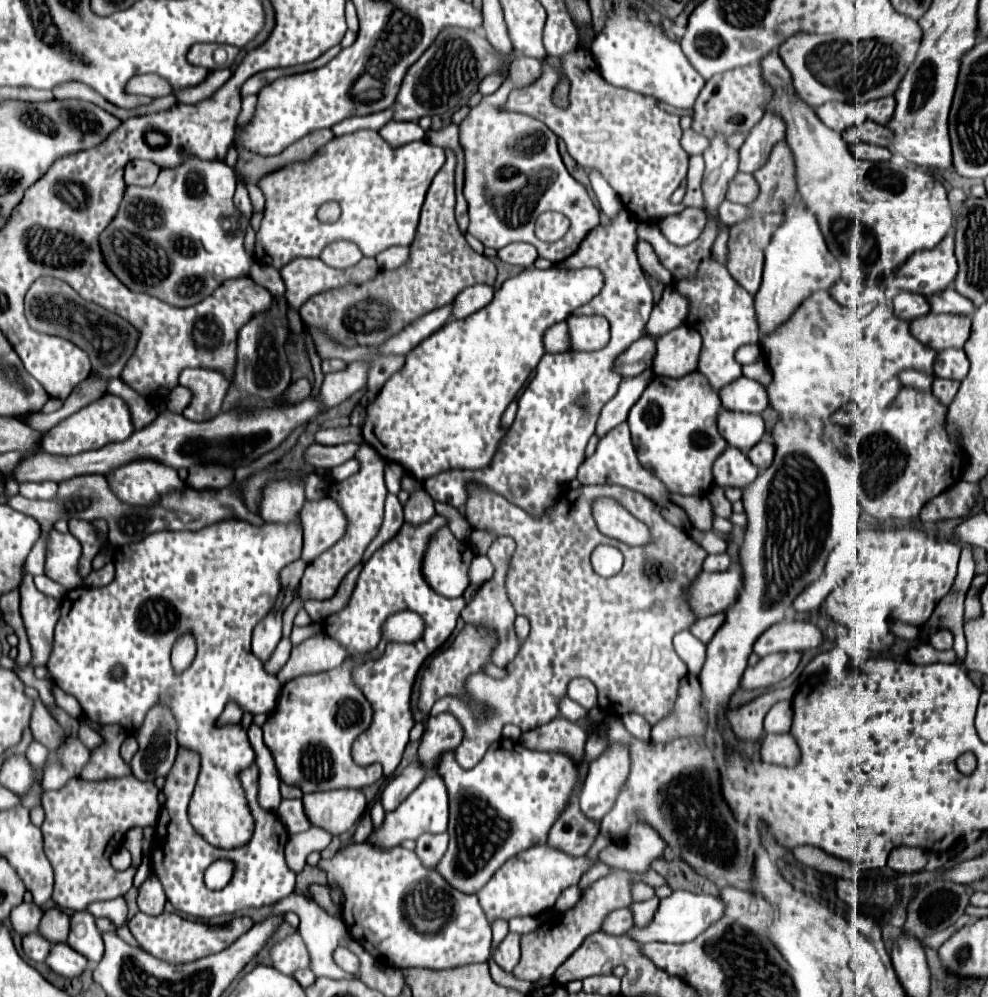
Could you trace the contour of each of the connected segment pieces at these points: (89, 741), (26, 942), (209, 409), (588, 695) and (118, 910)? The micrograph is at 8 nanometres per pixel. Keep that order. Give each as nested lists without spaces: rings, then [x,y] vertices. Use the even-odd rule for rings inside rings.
[[[78,718],[78,720],[80,720],[80,732],[78,732],[78,738],[82,738],[82,742],[86,742],[86,746],[90,746],[90,750],[96,748],[96,746],[100,746],[102,740],[100,740],[98,732],[92,730],[90,724],[86,724],[82,718]]]
[[[38,932],[34,934],[26,934],[22,938],[22,948],[24,948],[24,954],[34,960],[34,962],[44,962],[48,952],[50,952],[50,942],[46,942],[46,938],[42,938]]]
[[[188,368],[180,374],[180,386],[192,390],[192,400],[184,408],[184,416],[194,422],[214,418],[222,410],[222,400],[228,392],[228,380],[214,370]]]
[[[574,678],[568,684],[568,696],[576,700],[584,708],[594,708],[596,706],[596,686],[588,678]]]
[[[124,898],[106,900],[106,902],[94,902],[88,906],[88,912],[95,918],[108,918],[116,928],[124,926],[127,922],[128,907]]]

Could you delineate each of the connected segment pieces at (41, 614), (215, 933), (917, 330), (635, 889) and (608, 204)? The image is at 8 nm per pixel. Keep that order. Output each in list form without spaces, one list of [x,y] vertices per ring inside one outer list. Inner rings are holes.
[[[28,572],[20,586],[20,614],[32,650],[36,654],[46,654],[52,646],[60,606],[54,598],[46,598],[42,592],[36,590]]]
[[[138,912],[130,922],[128,928],[132,932],[132,936],[140,942],[140,946],[150,952],[152,956],[156,956],[158,960],[164,962],[194,962],[202,956],[210,956],[216,952],[222,952],[224,948],[228,948],[232,942],[238,940],[238,936],[246,930],[250,930],[254,924],[252,918],[248,916],[236,916],[232,918],[228,924],[222,926],[212,926],[212,924],[202,924],[202,922],[192,922],[192,920],[184,920],[178,914],[170,914],[164,912],[160,916],[146,916],[142,912]]]
[[[926,314],[910,322],[910,334],[922,344],[938,350],[964,348],[970,338],[970,316],[958,314]]]
[[[634,882],[634,886],[630,884],[630,890],[632,890],[632,900],[634,902],[642,902],[642,900],[648,900],[654,896],[654,890],[648,886],[648,884],[638,884]]]
[[[590,168],[590,170],[588,170],[588,176],[590,176],[592,188],[594,188],[594,194],[596,194],[598,202],[600,202],[602,212],[604,212],[608,218],[612,218],[612,216],[622,208],[618,194],[610,188],[610,184],[602,178],[602,174],[600,174],[598,170]]]

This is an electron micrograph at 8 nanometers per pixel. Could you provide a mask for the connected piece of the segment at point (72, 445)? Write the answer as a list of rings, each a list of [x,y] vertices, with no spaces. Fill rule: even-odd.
[[[104,394],[96,402],[88,404],[80,412],[68,416],[60,424],[56,424],[52,430],[48,430],[44,440],[42,440],[42,450],[48,452],[48,454],[70,456],[70,454],[80,454],[80,452],[88,452],[88,450],[98,450],[98,448],[102,448],[102,446],[106,446],[110,442],[122,442],[132,432],[134,432],[134,426],[132,426],[126,402],[122,398],[118,398],[118,396]]]

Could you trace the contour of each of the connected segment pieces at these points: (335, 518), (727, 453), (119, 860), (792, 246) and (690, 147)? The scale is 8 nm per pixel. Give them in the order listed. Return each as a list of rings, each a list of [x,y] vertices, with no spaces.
[[[330,498],[306,502],[306,506],[302,506],[300,518],[304,520],[304,562],[312,562],[330,546],[334,546],[346,530],[346,516]]]
[[[728,446],[716,458],[716,462],[712,466],[712,474],[714,474],[714,484],[718,484],[722,488],[728,488],[728,486],[744,488],[756,480],[758,468],[752,466],[752,462],[746,458],[746,454]]]
[[[122,846],[120,850],[116,850],[112,856],[110,856],[110,864],[116,868],[116,870],[126,870],[130,866],[130,852]]]
[[[798,200],[784,212],[784,216],[786,222],[774,232],[766,248],[762,286],[754,296],[754,312],[758,318],[760,338],[772,334],[794,314],[802,300],[806,300],[816,290],[828,290],[842,274],[838,260],[826,248],[816,218],[808,210],[804,210]]]
[[[692,128],[686,130],[686,132],[682,134],[680,144],[682,144],[682,148],[684,148],[690,156],[694,156],[694,154],[702,154],[702,152],[710,146],[710,142],[708,142],[706,138],[702,138],[700,134],[694,134]]]

